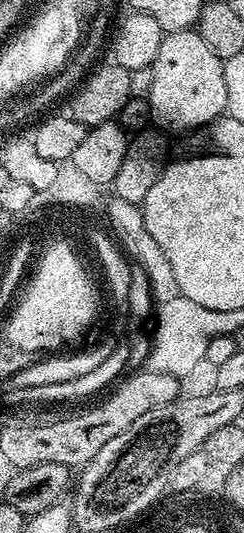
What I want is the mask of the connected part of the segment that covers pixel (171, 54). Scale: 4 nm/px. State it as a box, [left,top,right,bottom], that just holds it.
[150,30,226,131]

